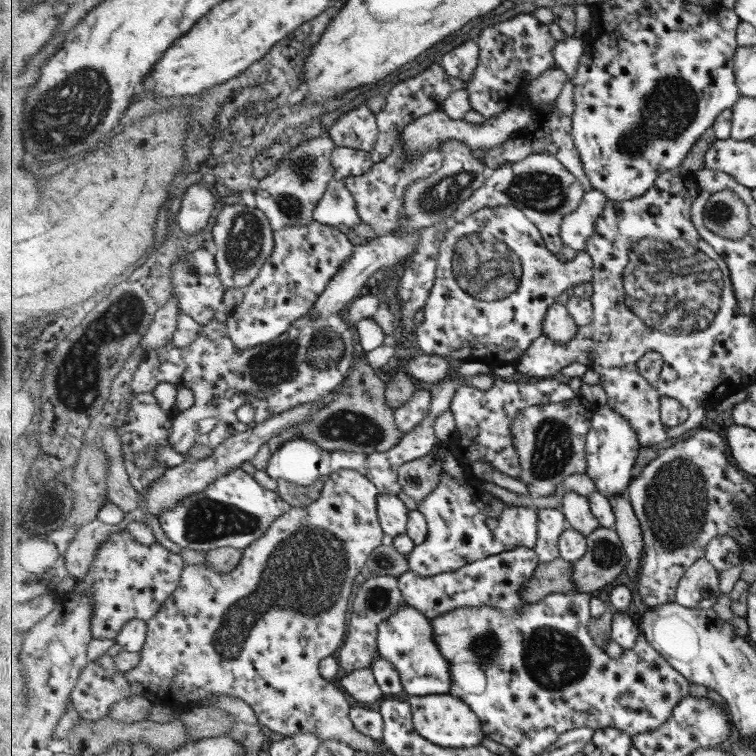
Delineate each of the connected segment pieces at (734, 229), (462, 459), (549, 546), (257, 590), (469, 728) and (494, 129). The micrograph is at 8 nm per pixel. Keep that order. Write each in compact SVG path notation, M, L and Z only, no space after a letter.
M732 189L712 193L705 210L704 223L729 240L741 240L754 227L748 204Z
M495 378L495 384L487 389L481 390L473 386L472 383L463 383L455 393L451 403L452 415L456 422L454 435L448 441L446 450L457 457L457 460L464 466L465 470L471 472L472 464L478 460L486 460L492 462L492 467L502 470L505 474L513 478L520 478L522 473L522 464L520 463L520 453L517 450L514 434L512 433L513 421L517 419L517 415L525 408L533 405L559 403L579 396L567 382L557 381L556 378L538 378L535 381L528 382L507 382L503 378Z
M561 508L538 510L539 540L534 548L540 563L550 562L560 557L560 538L569 528L570 522Z
M341 469L338 471L333 472L333 474L330 474L326 478L325 486L323 487L321 496L313 502L313 504L310 504L309 506L306 506L305 508L297 508L296 506L289 506L288 511L280 518L277 519L275 523L272 524L271 527L269 527L269 530L265 532L265 534L259 539L256 540L255 543L251 544L249 548L246 548L244 550L244 553L242 554L242 561L239 563L239 566L233 570L233 572L230 572L229 574L220 574L217 572L215 568L213 568L208 562L205 563L199 563L199 564L193 564L189 565L187 564L184 568L184 571L182 572L181 582L180 586L177 587L177 590L172 594L171 598L165 602L164 606L161 608L159 612L157 612L157 615L155 615L152 619L148 620L148 635L146 638L146 644L145 646L140 650L142 652L142 659L140 662L140 665L137 668L134 668L133 670L130 670L129 672L123 672L119 671L119 673L116 675L115 673L107 672L107 670L103 669L102 666L99 664L95 664L94 661L91 661L81 673L81 676L79 677L77 686L74 688L74 691L72 692L72 701L74 702L74 705L76 706L76 709L80 712L80 715L82 716L84 723L89 725L95 720L101 720L101 718L105 718L105 716L108 716L110 712L111 706L115 704L116 702L119 702L122 698L125 697L145 697L146 699L151 699L153 704L159 704L160 702L167 702L169 706L171 706L171 709L175 708L183 708L183 710L191 710L193 707L201 707L201 706L210 706L208 704L208 700L213 695L229 695L234 696L237 698L242 698L245 702L248 702L253 708L254 711L257 713L259 723L262 726L269 726L271 730L275 730L275 732L281 733L287 737L291 736L291 734L299 734L300 731L302 732L314 732L317 736L320 736L320 739L322 741L325 740L339 740L341 742L344 742L345 744L352 745L353 748L365 752L365 753L373 753L373 755L379 755L382 750L382 744L375 740L373 737L367 736L366 734L363 734L362 732L358 731L358 728L352 721L352 718L349 718L351 708L349 708L349 700L347 700L347 696L345 696L345 692L343 690L339 690L335 684L331 684L329 680L327 680L320 671L320 664L324 660L324 658L327 658L331 655L337 655L340 648L343 646L343 643L345 642L346 636L348 634L347 632L347 610L349 610L349 598L353 596L353 582L355 582L355 578L361 574L361 570L365 568L365 566L368 565L368 560L373 554L373 549L381 546L381 540L383 540L383 534L384 529L381 526L380 523L380 516L378 515L378 498L381 494L380 489L378 486L367 476L364 475L361 471L355 470L355 469Z
M450 693L407 697L412 708L415 730L443 748L469 748L481 744L485 738L482 720L462 698Z
M525 105L515 106L515 108L505 108L493 118L488 118L486 124L473 124L467 119L452 120L444 111L436 110L431 114L422 116L414 120L405 127L402 132L404 136L404 148L408 152L410 160L417 160L420 154L427 154L430 150L441 146L446 140L457 139L468 144L473 149L492 149L506 139L515 131L524 127L531 127L534 120L535 111L528 109Z

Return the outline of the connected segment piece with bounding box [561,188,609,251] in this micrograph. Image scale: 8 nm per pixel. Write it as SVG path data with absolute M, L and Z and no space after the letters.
M594 188L584 196L580 207L561 222L561 240L576 251L585 251L587 241L596 233L597 220L605 210L608 198Z

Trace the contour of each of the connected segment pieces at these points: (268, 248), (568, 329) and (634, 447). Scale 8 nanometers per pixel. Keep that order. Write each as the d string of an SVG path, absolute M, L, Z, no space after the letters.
M229 197L228 204L221 210L211 229L217 250L216 263L226 289L249 287L259 276L263 265L268 262L275 248L275 230L270 218L259 208L250 208L243 205L243 202Z
M556 302L549 308L548 316L544 320L544 334L549 339L565 345L577 337L579 329L566 305Z
M605 404L599 407L592 421L592 430L588 434L587 451L588 451L588 475L596 482L597 491L603 496L619 496L628 490L632 479L634 478L633 467L636 466L640 452L644 448L640 443L640 437L635 427L621 415L612 405Z

